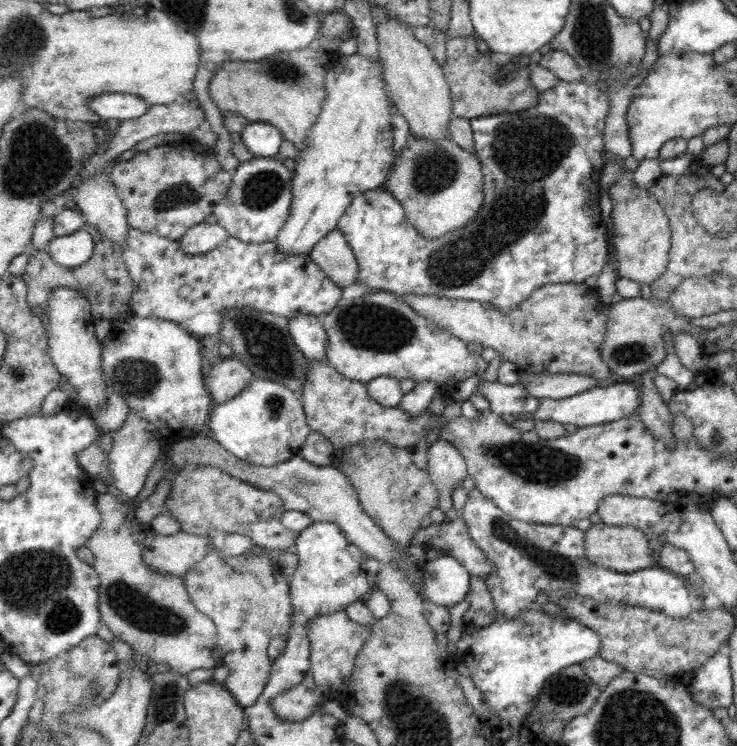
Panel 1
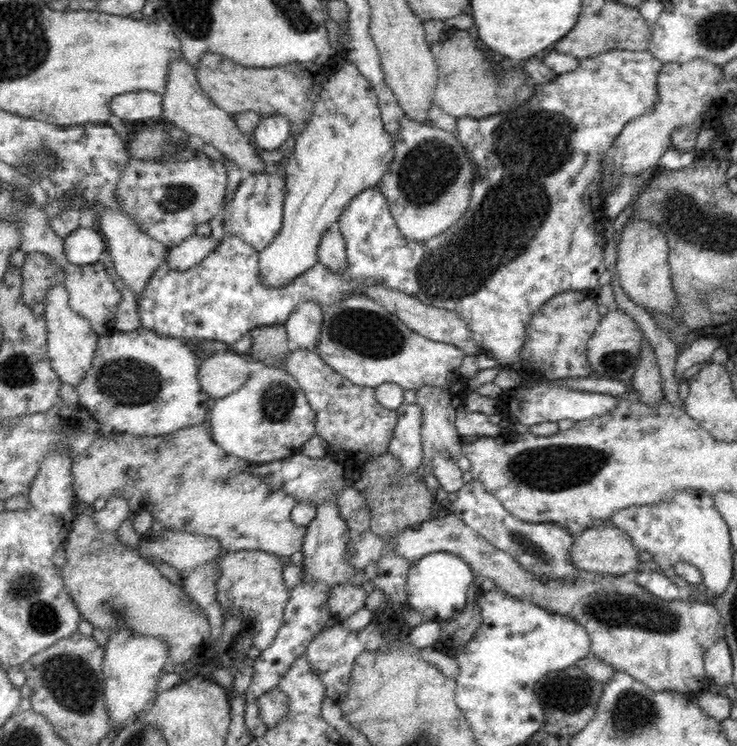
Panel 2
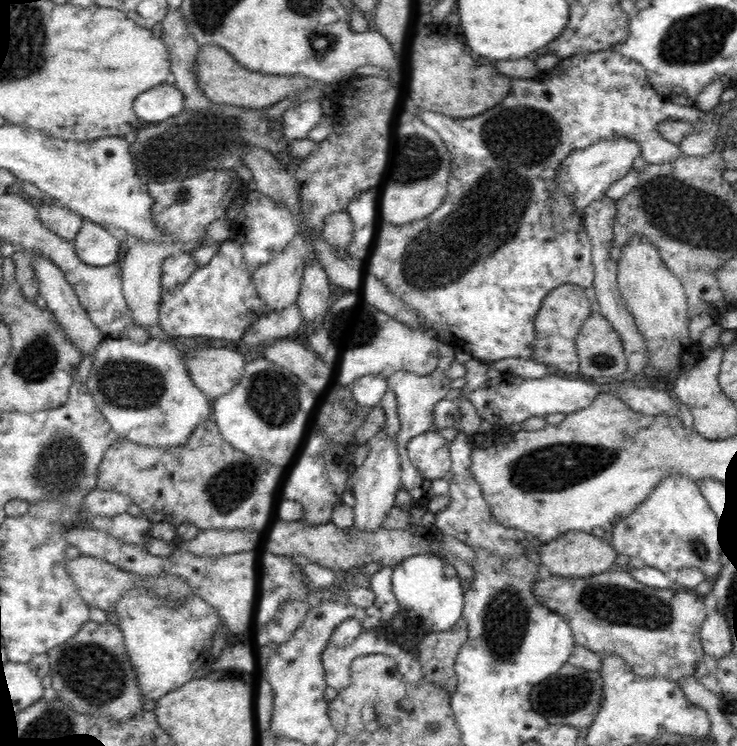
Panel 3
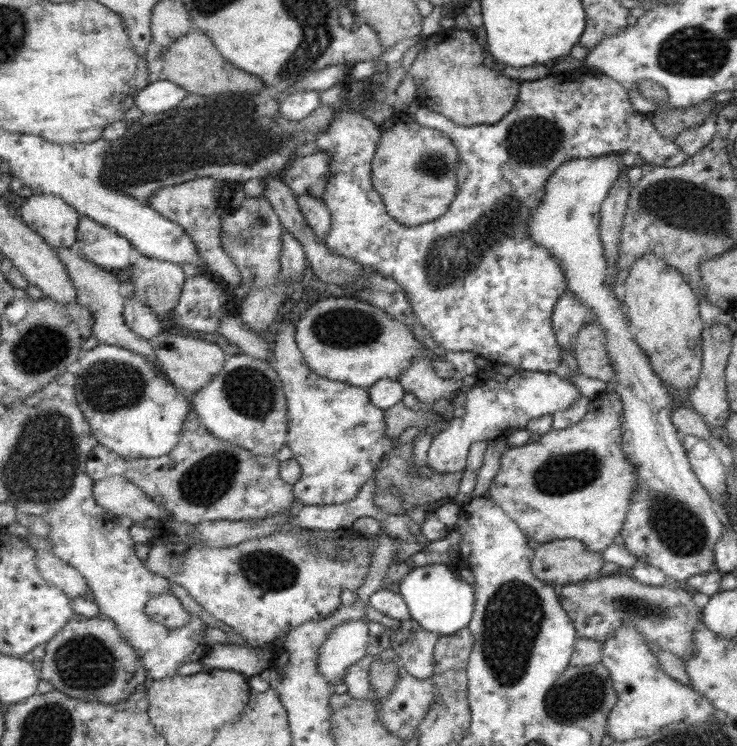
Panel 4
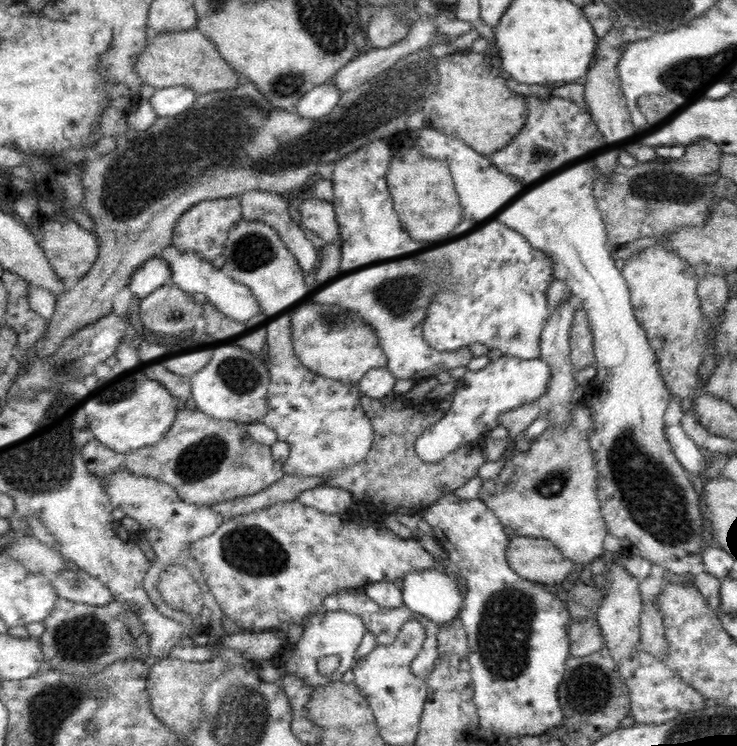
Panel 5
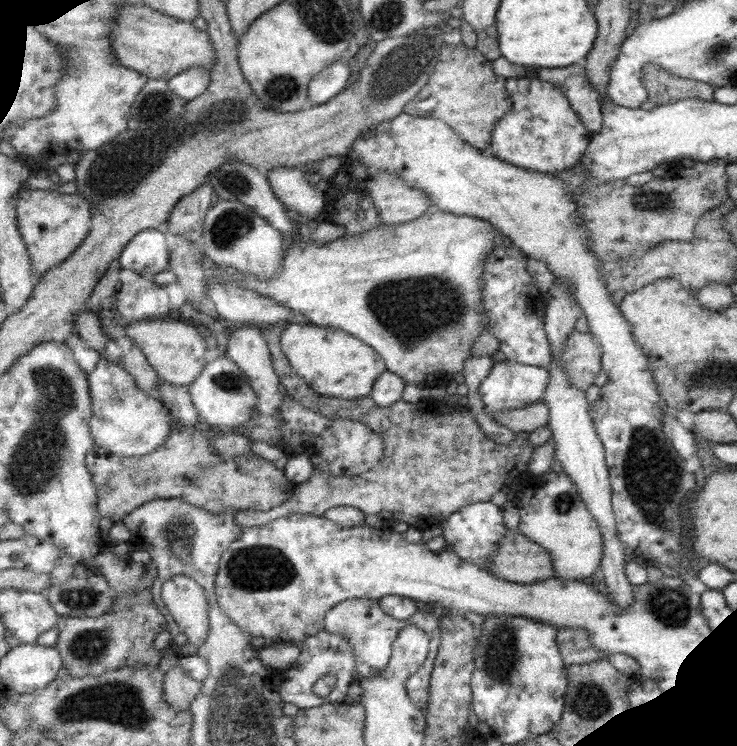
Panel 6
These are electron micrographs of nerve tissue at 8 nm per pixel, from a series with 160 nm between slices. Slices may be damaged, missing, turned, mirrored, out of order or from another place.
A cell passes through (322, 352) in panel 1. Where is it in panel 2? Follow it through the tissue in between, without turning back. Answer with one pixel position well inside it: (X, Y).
(304, 326)

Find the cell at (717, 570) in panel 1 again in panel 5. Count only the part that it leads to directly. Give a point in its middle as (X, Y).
(647, 503)

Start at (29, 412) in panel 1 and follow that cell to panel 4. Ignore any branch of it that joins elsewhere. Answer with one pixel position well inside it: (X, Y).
(43, 346)

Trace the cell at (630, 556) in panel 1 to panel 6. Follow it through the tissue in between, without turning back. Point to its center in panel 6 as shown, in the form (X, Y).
(520, 560)

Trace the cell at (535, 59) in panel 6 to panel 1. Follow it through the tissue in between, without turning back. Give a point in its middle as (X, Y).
(516, 4)

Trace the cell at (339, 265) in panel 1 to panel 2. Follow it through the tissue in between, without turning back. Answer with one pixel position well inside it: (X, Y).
(332, 253)

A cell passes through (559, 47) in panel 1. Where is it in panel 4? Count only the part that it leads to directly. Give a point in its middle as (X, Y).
(606, 16)

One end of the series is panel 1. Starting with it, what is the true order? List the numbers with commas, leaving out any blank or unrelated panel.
1, 2, 3, 4, 5, 6

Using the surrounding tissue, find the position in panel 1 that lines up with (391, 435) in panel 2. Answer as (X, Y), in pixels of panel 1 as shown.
(389, 436)

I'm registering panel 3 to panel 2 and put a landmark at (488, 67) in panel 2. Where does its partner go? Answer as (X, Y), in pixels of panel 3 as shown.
(472, 66)

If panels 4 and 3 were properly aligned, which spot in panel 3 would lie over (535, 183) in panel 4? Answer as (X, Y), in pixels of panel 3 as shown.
(522, 180)

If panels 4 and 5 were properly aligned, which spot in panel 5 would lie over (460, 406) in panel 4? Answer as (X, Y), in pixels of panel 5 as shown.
(448, 400)

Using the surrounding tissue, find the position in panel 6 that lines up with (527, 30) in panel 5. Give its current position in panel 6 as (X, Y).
(519, 13)

